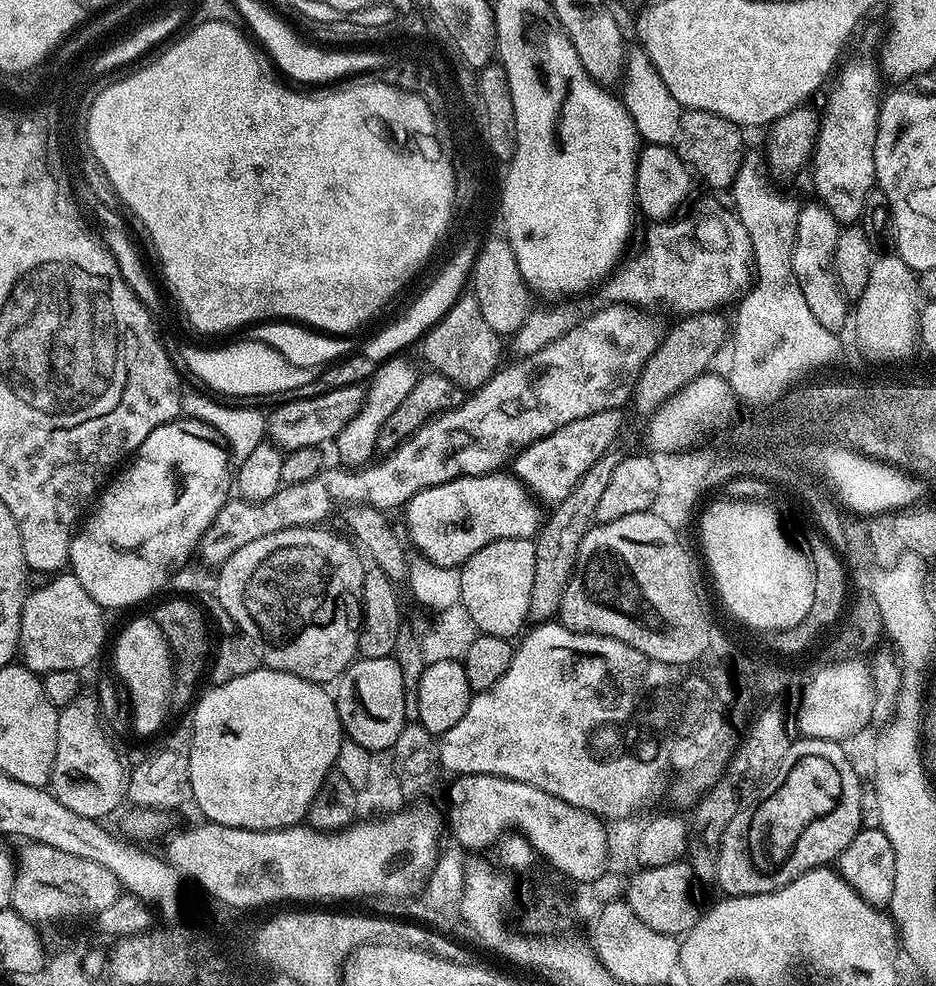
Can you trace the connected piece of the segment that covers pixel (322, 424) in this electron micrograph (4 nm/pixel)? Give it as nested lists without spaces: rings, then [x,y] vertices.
[[[351,384],[318,394],[318,398],[302,398],[281,404],[271,409],[267,417],[267,435],[277,448],[288,452],[299,448],[320,448],[327,440],[328,443],[335,441],[342,428],[362,410],[365,399],[365,389],[360,384]]]

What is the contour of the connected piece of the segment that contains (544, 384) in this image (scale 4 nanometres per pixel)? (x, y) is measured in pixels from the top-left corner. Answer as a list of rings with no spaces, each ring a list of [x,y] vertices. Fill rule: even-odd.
[[[609,303],[604,307],[608,308],[598,309],[581,324],[573,323],[568,332],[562,334],[562,338],[542,346],[534,354],[515,359],[514,364],[505,363],[497,368],[495,374],[482,387],[465,395],[461,404],[441,412],[439,416],[433,416],[412,436],[405,438],[397,448],[391,449],[384,457],[381,455],[375,462],[363,466],[325,467],[306,482],[281,486],[274,498],[266,498],[264,502],[229,499],[228,503],[222,506],[222,510],[218,510],[214,522],[200,539],[198,556],[208,564],[219,566],[226,562],[226,558],[230,558],[230,554],[234,554],[234,550],[242,550],[242,546],[258,542],[258,538],[266,538],[266,534],[323,525],[328,522],[324,520],[335,517],[341,508],[350,503],[368,504],[383,510],[403,509],[408,500],[414,498],[414,494],[430,486],[438,486],[442,482],[450,482],[463,476],[484,476],[487,472],[501,471],[516,453],[526,446],[554,434],[554,430],[570,422],[578,422],[578,418],[586,418],[590,414],[598,414],[611,408],[623,409],[623,404],[627,400],[629,403],[630,397],[636,391],[636,383],[646,362],[654,354],[654,350],[658,350],[666,324],[658,317],[652,316],[656,314],[651,311],[634,308],[630,304]]]

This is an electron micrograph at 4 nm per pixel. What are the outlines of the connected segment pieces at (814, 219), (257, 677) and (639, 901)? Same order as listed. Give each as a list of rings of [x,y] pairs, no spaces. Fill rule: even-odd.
[[[811,202],[799,209],[797,214],[797,236],[794,242],[793,264],[794,274],[802,286],[802,293],[816,318],[824,327],[839,333],[840,327],[850,320],[850,300],[840,289],[838,274],[834,266],[834,250],[838,250],[838,234],[841,225],[830,214],[826,205]]]
[[[267,666],[209,689],[195,701],[190,721],[190,786],[201,817],[255,832],[297,827],[307,817],[322,782],[334,771],[338,750],[346,739],[333,693],[325,685]]]
[[[677,862],[670,866],[657,868],[640,868],[628,880],[626,899],[630,910],[650,926],[650,930],[658,930],[667,936],[683,937],[696,924],[698,907],[692,897],[694,877],[692,867],[687,862]]]

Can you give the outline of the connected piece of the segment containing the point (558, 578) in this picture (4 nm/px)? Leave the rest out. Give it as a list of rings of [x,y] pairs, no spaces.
[[[613,450],[607,452],[570,490],[570,494],[555,505],[552,517],[543,521],[542,527],[535,537],[536,562],[534,564],[534,590],[530,596],[529,617],[536,622],[548,622],[560,611],[562,594],[572,577],[572,571],[576,568],[578,550],[582,546],[582,538],[586,538],[588,531],[594,526],[596,511],[598,510],[598,498],[606,491],[610,483],[610,477],[614,475],[614,466],[622,459],[621,453]]]

